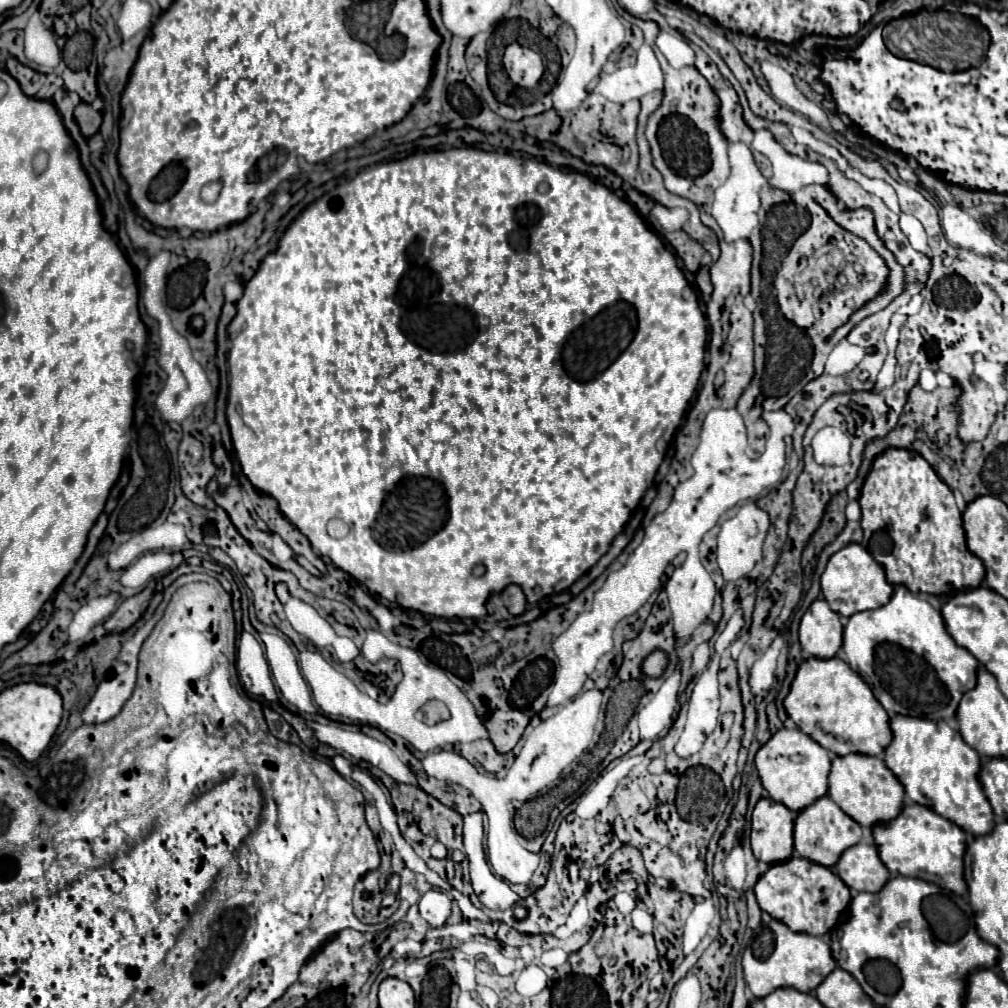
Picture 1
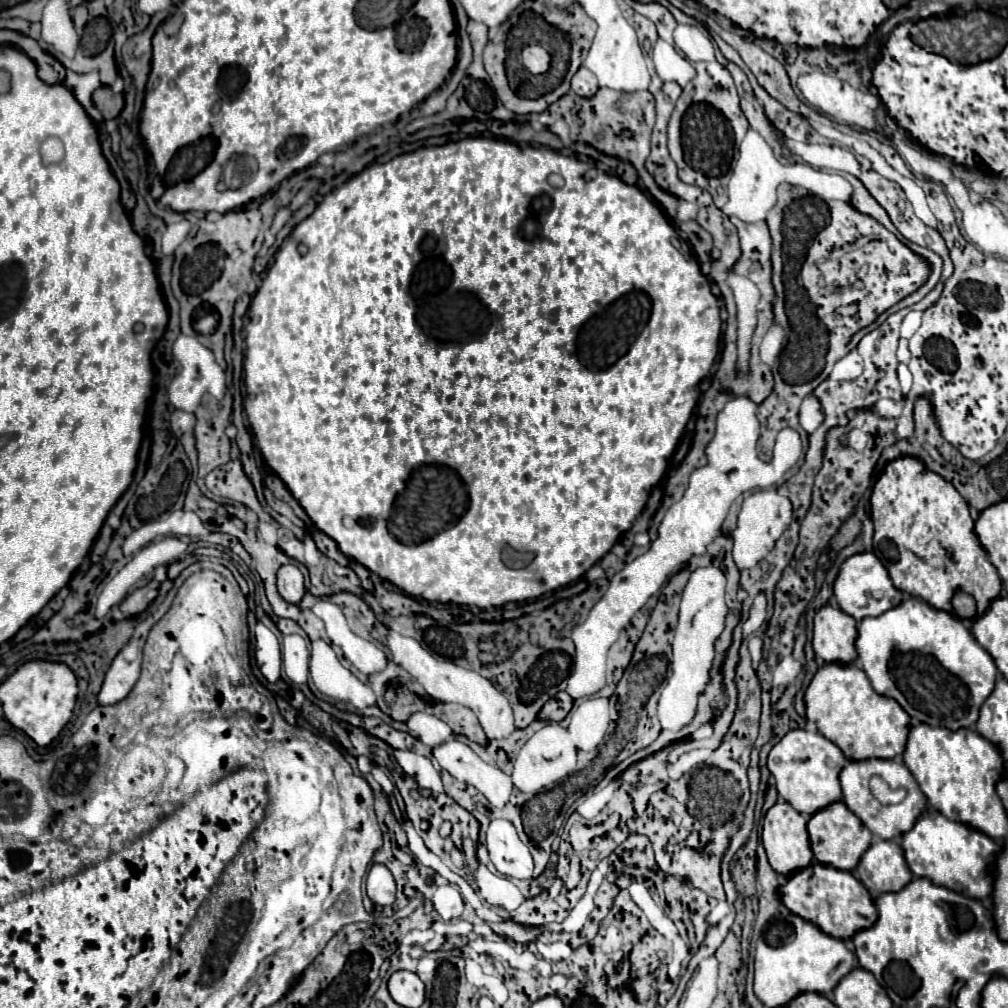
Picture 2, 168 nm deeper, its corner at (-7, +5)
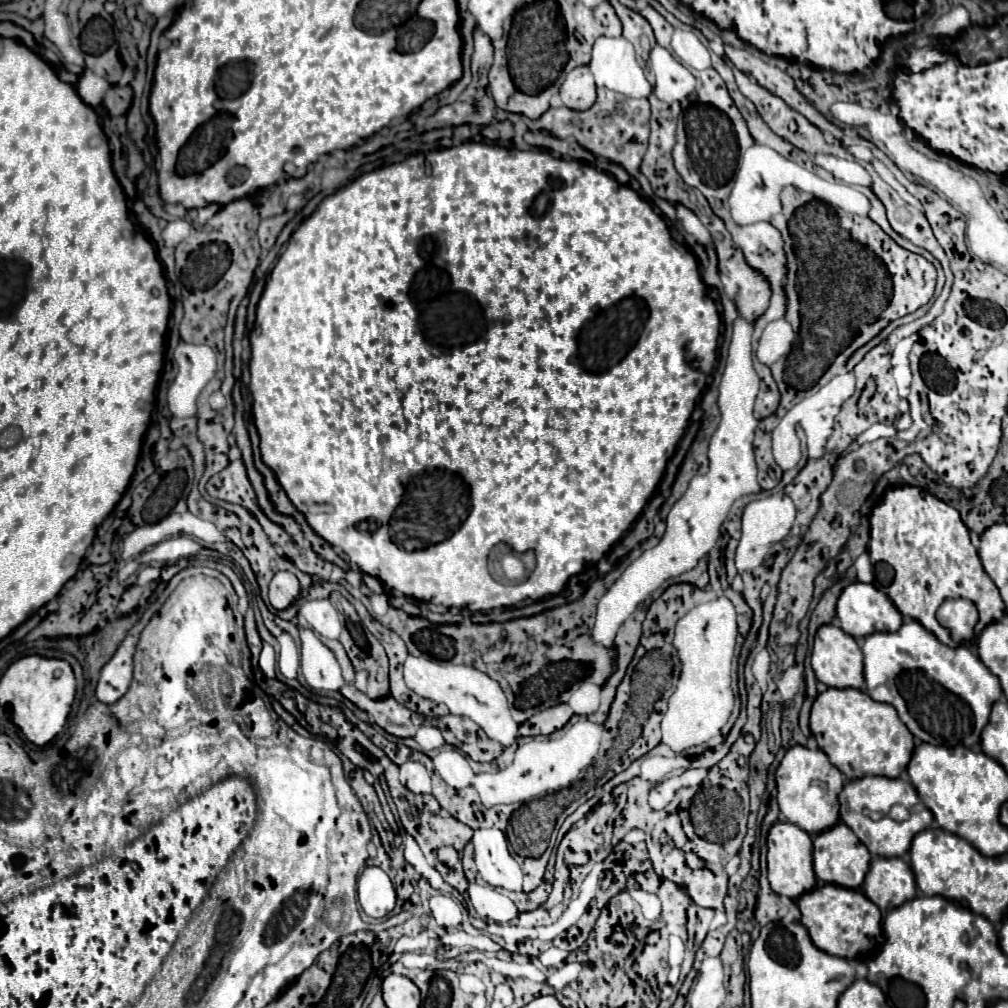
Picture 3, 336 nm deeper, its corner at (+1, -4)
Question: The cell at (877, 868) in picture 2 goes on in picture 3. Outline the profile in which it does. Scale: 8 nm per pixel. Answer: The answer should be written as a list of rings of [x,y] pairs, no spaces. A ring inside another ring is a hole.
[[[874,858],[862,890],[884,914],[912,900],[918,892],[914,872],[904,858]]]

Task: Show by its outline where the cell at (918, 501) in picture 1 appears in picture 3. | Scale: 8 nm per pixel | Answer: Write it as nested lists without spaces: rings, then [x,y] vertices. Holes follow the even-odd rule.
[[[916,486],[890,488],[884,494],[884,500],[872,510],[870,528],[872,530],[870,530],[870,546],[868,546],[870,552],[868,554],[870,554],[872,566],[874,566],[874,578],[876,578],[874,586],[878,590],[882,590],[892,600],[892,604],[900,610],[902,616],[918,620],[942,644],[952,644],[950,630],[942,628],[936,620],[936,610],[946,598],[972,600],[980,612],[980,622],[978,622],[980,632],[988,624],[998,622],[1006,616],[1006,608],[1004,608],[1004,602],[1000,598],[1000,592],[998,592],[996,584],[990,580],[990,576],[986,576],[982,562],[978,558],[978,552],[970,542],[968,528],[962,524],[960,514],[952,506],[948,506],[946,502],[938,500],[930,492],[924,492],[922,488],[916,488]]]

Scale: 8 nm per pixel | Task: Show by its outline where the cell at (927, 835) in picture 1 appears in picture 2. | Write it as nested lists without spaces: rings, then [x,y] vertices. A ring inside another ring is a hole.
[[[926,809],[916,819],[914,827],[902,835],[900,847],[910,871],[916,877],[926,877],[932,883],[950,887],[952,891],[962,891],[962,895],[970,895],[974,899],[984,899],[990,895],[990,875],[986,875],[986,863],[994,859],[1000,845],[982,831],[950,821],[936,809],[934,813]]]

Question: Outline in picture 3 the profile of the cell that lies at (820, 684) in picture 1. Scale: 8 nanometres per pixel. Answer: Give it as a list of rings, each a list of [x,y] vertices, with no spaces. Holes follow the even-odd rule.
[[[828,688],[822,692],[812,706],[810,730],[830,762],[846,774],[848,780],[864,776],[898,778],[914,752],[914,736],[902,724],[894,706],[876,702],[866,692],[854,688]]]

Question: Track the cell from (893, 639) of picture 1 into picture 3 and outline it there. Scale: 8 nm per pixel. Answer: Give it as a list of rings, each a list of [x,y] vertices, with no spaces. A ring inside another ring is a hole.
[[[904,618],[904,624],[898,632],[876,632],[866,636],[862,642],[864,654],[864,678],[868,696],[876,702],[884,702],[896,708],[900,720],[908,726],[916,740],[932,746],[966,746],[970,750],[980,748],[980,734],[988,724],[992,704],[1002,698],[1000,680],[982,664],[982,660],[970,652],[966,646],[946,646],[926,630],[916,620]]]

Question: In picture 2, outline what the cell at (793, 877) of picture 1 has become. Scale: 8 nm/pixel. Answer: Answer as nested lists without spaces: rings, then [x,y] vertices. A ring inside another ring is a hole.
[[[812,863],[804,869],[794,871],[788,881],[778,887],[778,895],[786,909],[814,923],[818,929],[836,939],[848,939],[850,935],[854,935],[854,931],[870,927],[870,923],[878,919],[874,911],[874,899],[870,897],[866,887],[862,887],[862,883],[858,883],[858,879],[850,871],[834,869],[822,863]]]

